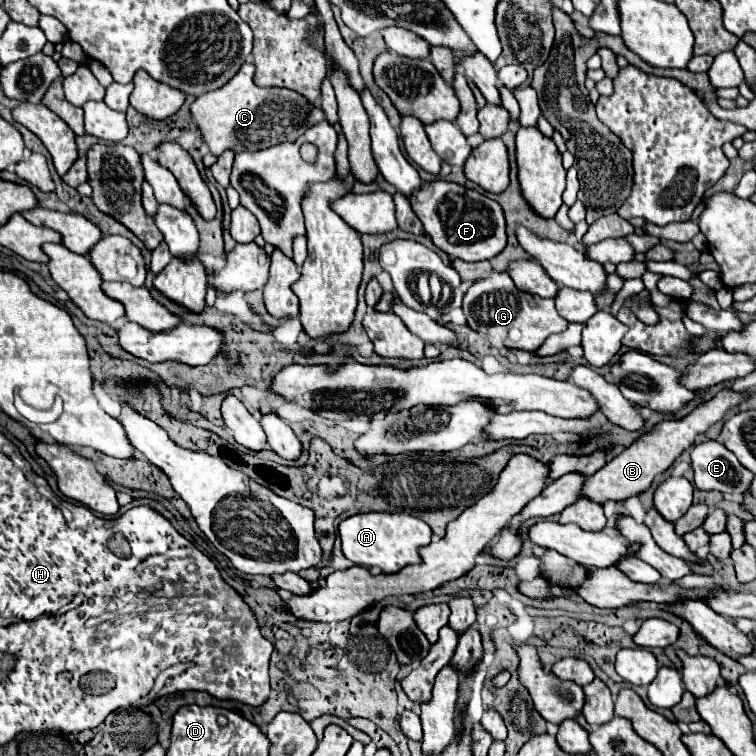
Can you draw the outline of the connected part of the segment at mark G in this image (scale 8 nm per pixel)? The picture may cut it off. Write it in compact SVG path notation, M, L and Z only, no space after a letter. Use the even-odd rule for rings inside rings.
M493 271L491 277L477 281L477 285L471 285L463 297L463 311L471 329L487 335L491 341L501 341L509 349L537 351L549 335L561 333L569 325L557 313L555 301L523 293L515 287L511 275L505 271Z

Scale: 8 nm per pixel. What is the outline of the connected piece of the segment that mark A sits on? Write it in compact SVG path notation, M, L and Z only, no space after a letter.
M359 513L339 523L343 553L349 561L361 567L377 567L383 573L397 573L405 565L417 563L419 547L431 543L431 527L407 513Z

